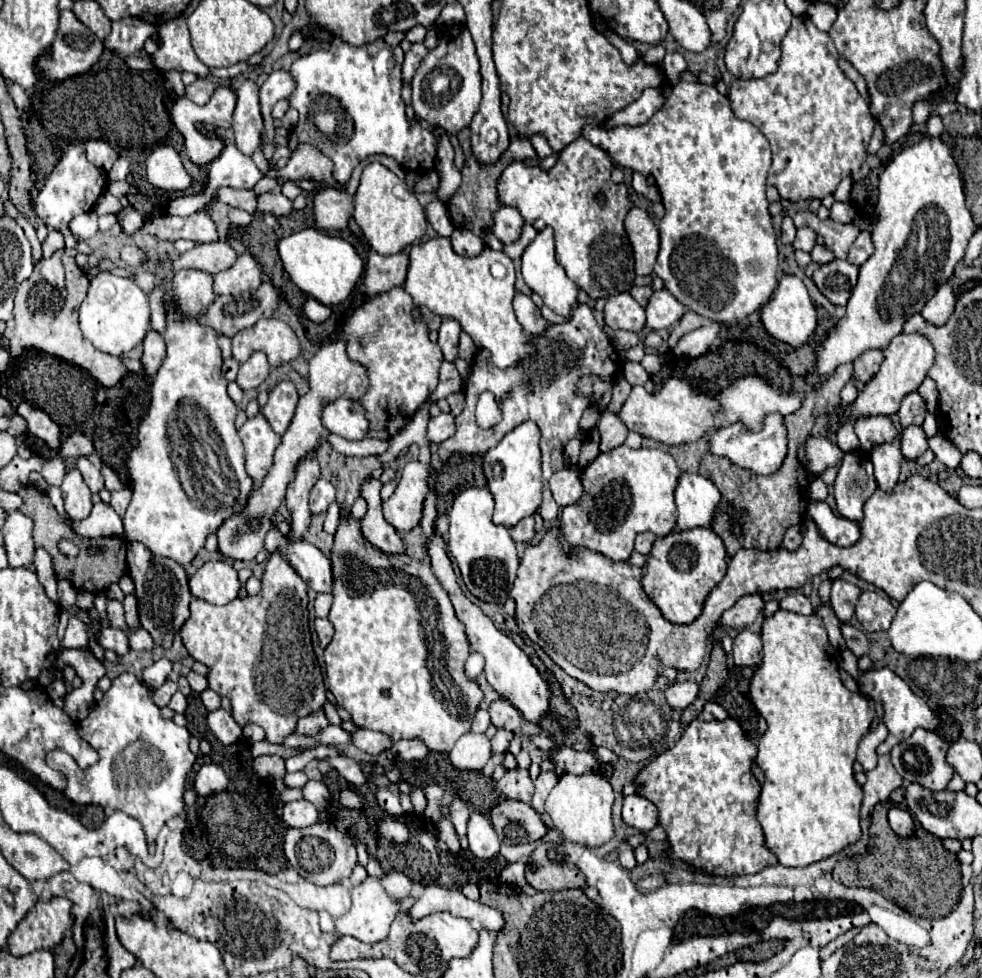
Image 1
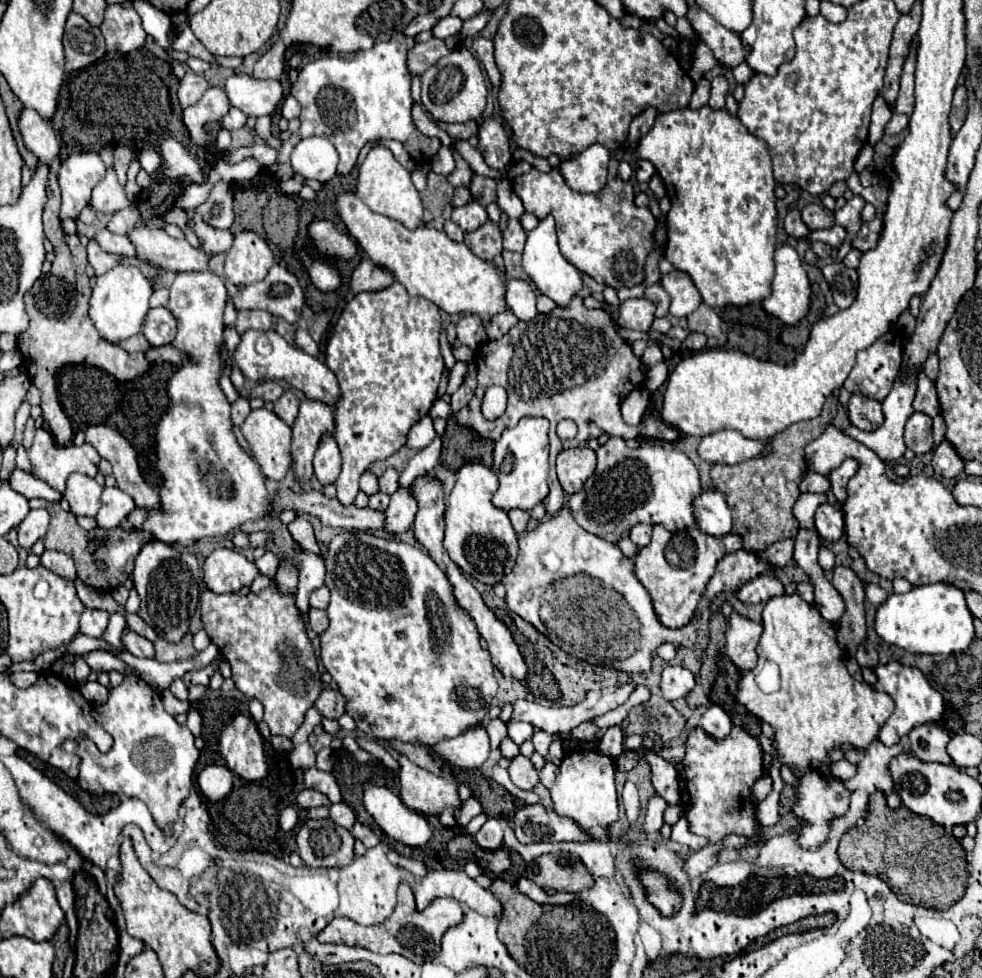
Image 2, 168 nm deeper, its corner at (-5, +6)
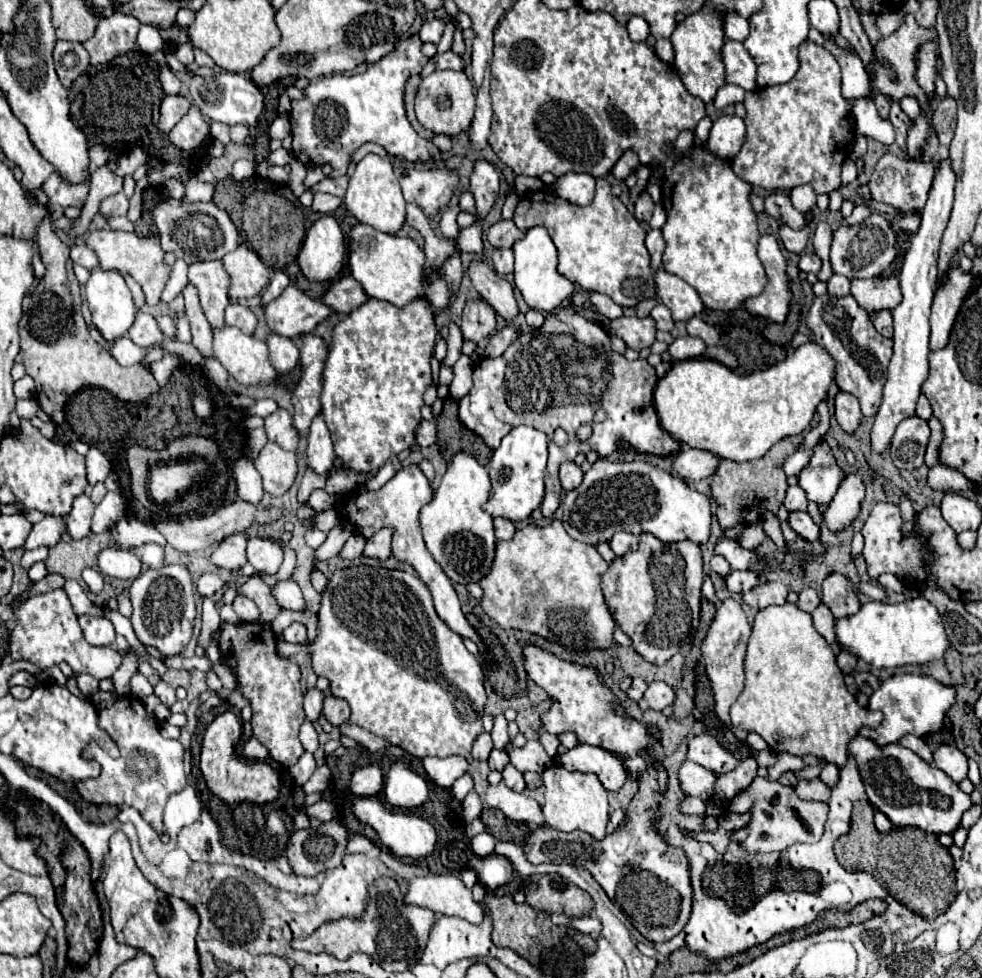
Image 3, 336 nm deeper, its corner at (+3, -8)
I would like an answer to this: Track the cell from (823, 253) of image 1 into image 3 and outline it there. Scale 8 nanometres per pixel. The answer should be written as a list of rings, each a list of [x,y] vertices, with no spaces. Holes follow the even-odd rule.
[[[803,254],[801,260],[799,260],[799,270],[803,272],[811,272],[811,274],[817,274],[821,270],[821,258],[817,254]]]

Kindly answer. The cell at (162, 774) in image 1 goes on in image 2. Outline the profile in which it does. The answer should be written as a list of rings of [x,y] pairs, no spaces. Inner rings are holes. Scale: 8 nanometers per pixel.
[[[125,674],[123,682],[115,688],[109,688],[109,698],[105,704],[99,704],[93,708],[95,712],[95,720],[105,728],[105,732],[109,732],[113,736],[113,746],[107,754],[101,754],[93,742],[89,742],[88,738],[73,740],[73,742],[65,742],[63,750],[67,752],[75,752],[81,762],[79,762],[79,786],[91,794],[125,794],[131,798],[139,798],[141,802],[145,802],[145,806],[149,808],[155,824],[161,828],[161,832],[165,836],[171,836],[171,826],[177,820],[177,810],[183,804],[183,800],[187,800],[189,790],[191,790],[191,778],[193,778],[193,768],[197,764],[199,758],[199,750],[193,744],[193,734],[189,732],[189,728],[185,724],[179,724],[175,720],[175,716],[171,716],[161,702],[161,694],[159,690],[151,690],[151,686],[137,674]]]

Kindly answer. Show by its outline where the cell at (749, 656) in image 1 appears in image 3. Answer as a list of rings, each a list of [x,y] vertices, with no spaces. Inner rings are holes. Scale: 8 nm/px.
[[[727,598],[717,606],[717,614],[715,614],[711,628],[707,630],[707,634],[703,638],[703,646],[701,646],[701,660],[705,664],[705,672],[711,682],[711,692],[715,698],[715,714],[727,730],[733,728],[731,720],[729,720],[729,708],[733,706],[737,696],[743,692],[743,682],[745,682],[743,658],[745,658],[749,634],[751,634],[751,626],[745,618],[741,604],[733,598]]]

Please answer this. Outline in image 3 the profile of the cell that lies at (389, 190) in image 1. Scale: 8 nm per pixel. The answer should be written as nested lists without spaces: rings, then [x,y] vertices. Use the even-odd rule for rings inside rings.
[[[367,154],[357,166],[353,176],[349,178],[349,186],[345,192],[345,206],[347,210],[361,222],[369,224],[379,232],[395,234],[401,230],[405,222],[405,200],[399,188],[399,182],[393,174],[393,166],[389,160],[379,158],[377,154]]]

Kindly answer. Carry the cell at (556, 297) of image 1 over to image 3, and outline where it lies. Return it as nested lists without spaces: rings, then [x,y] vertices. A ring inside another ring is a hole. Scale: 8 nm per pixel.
[[[535,226],[525,232],[521,240],[513,244],[515,252],[515,288],[523,294],[529,308],[539,312],[553,312],[565,298],[573,294],[573,282],[557,272],[557,248],[543,226]]]

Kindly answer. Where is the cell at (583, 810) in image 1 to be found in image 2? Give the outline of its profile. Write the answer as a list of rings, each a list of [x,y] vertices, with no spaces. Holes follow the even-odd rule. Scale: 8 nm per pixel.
[[[597,750],[569,752],[559,766],[559,776],[551,788],[555,812],[559,816],[575,820],[583,830],[591,830],[593,826],[609,828],[619,818],[613,774],[615,774],[615,762],[609,756]]]

